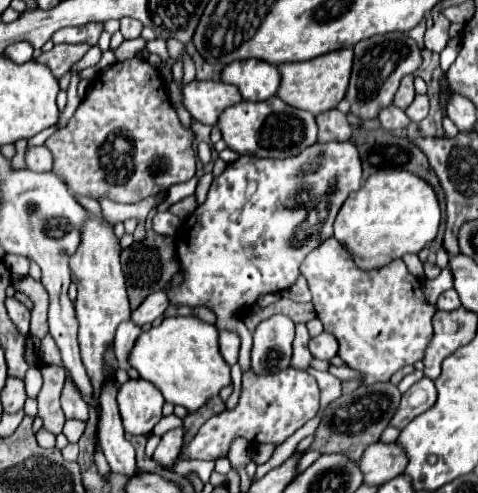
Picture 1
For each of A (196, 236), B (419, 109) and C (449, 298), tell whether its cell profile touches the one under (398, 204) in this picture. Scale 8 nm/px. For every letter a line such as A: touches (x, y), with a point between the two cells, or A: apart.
A: touches (345, 200)
B: apart
C: apart

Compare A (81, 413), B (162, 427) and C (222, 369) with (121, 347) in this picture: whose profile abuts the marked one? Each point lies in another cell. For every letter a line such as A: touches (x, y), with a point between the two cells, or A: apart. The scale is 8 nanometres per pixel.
A: apart
B: apart
C: touches (131, 348)

